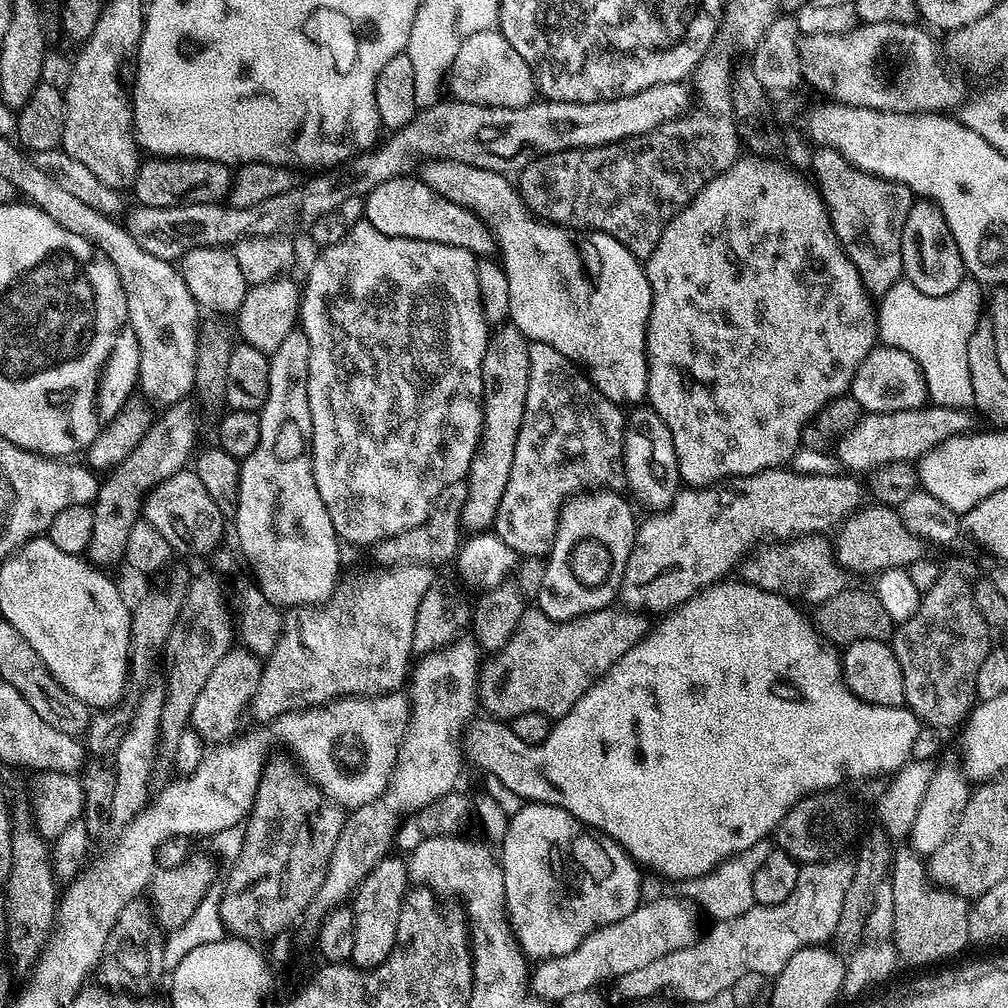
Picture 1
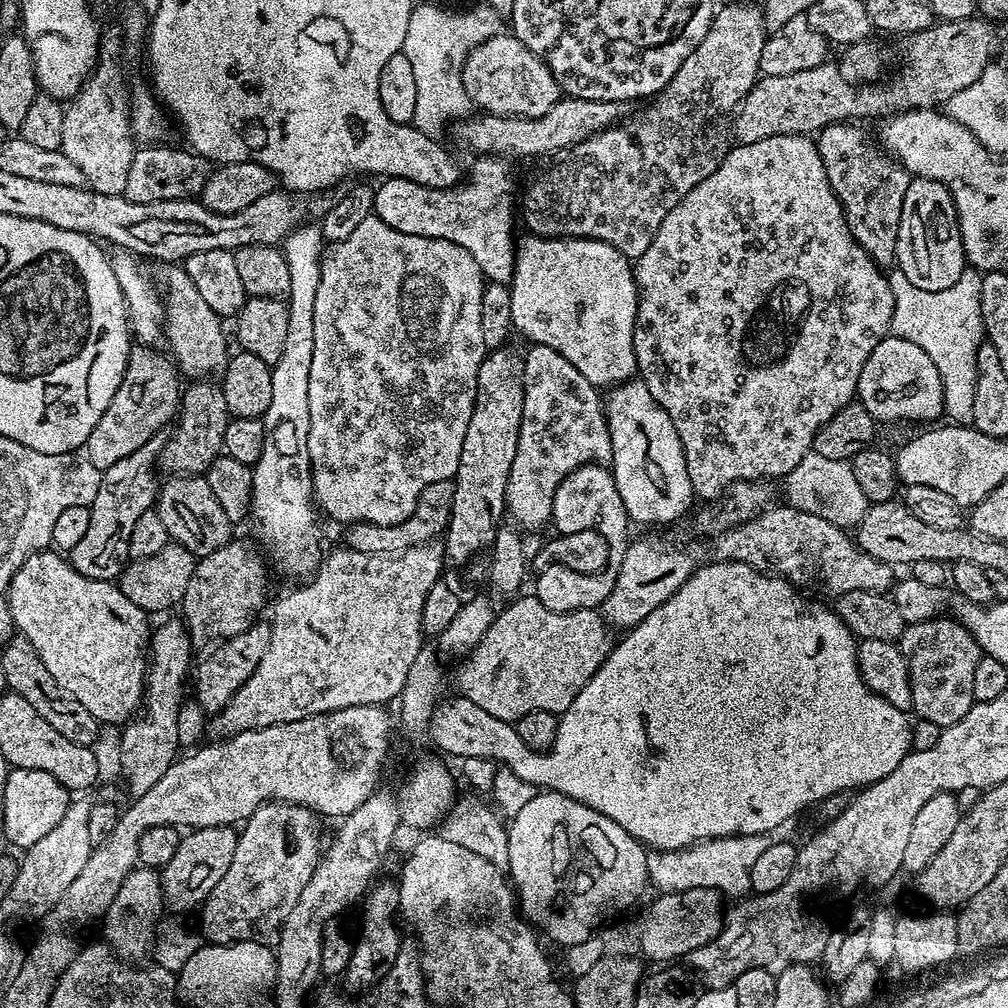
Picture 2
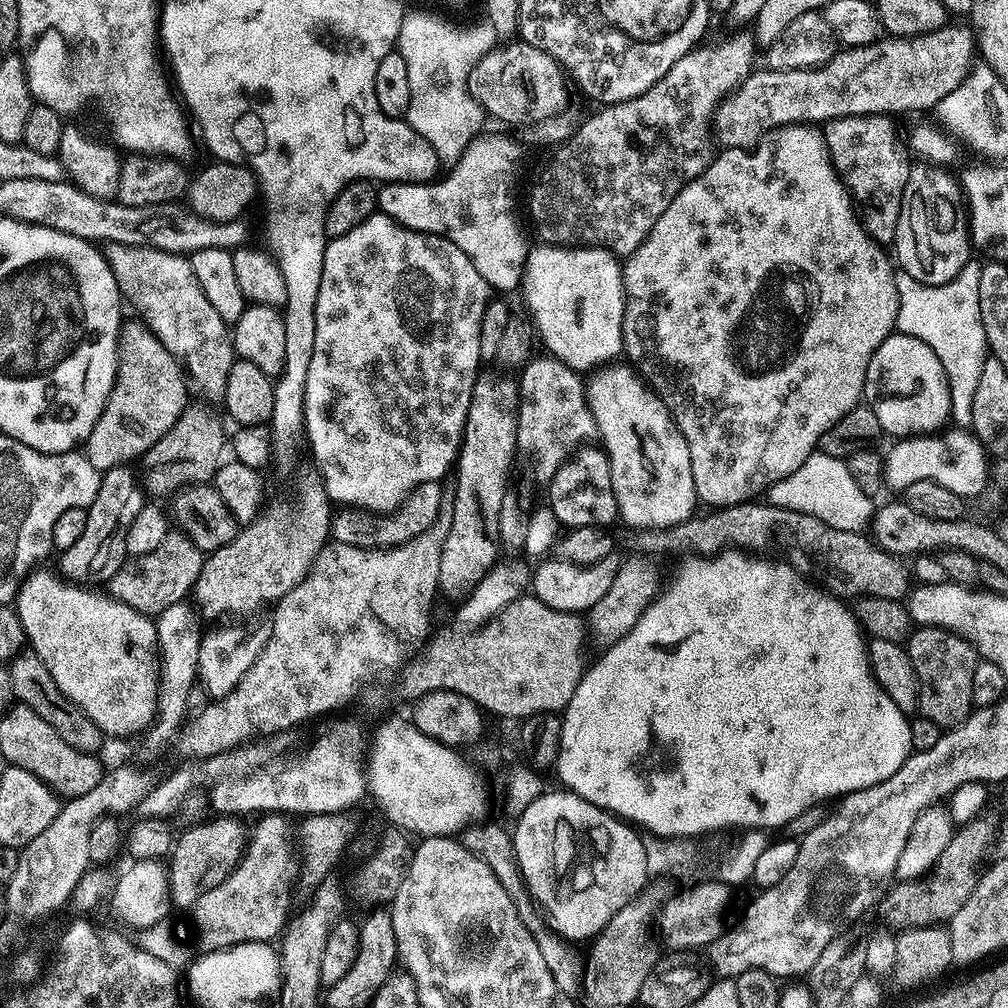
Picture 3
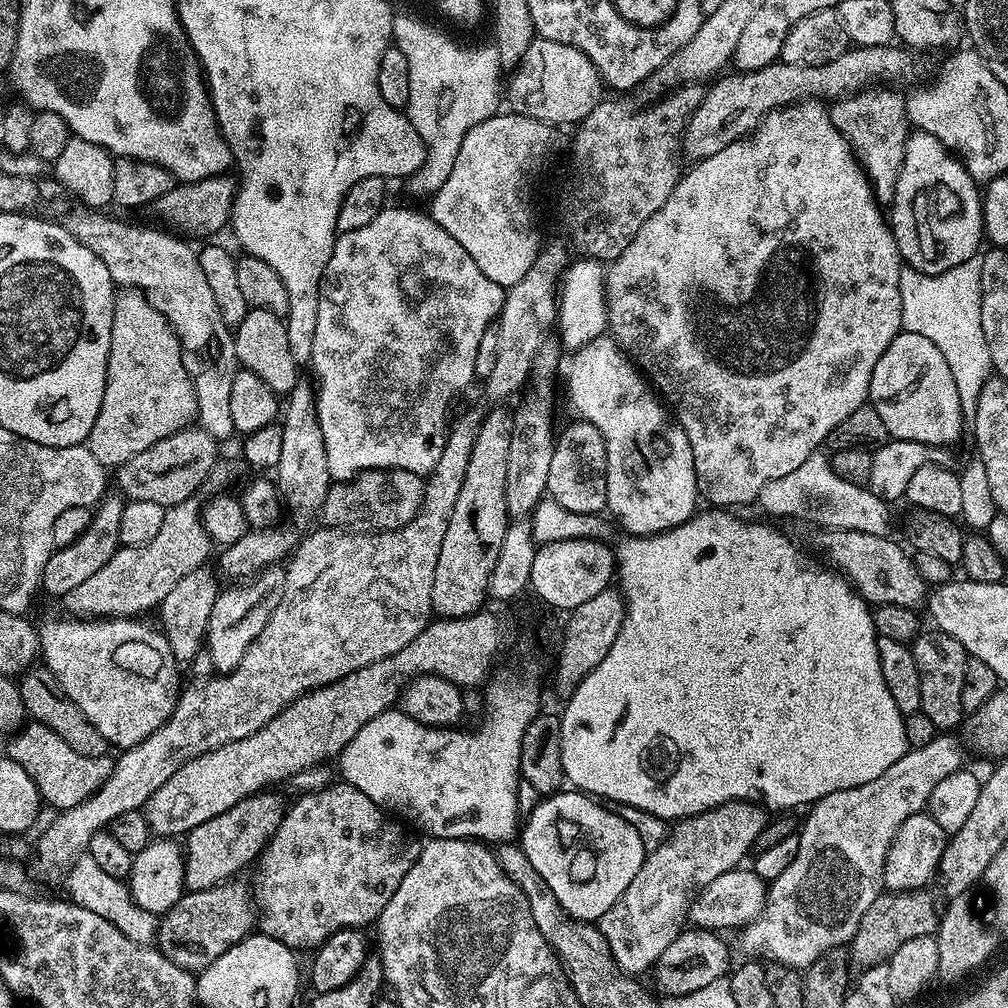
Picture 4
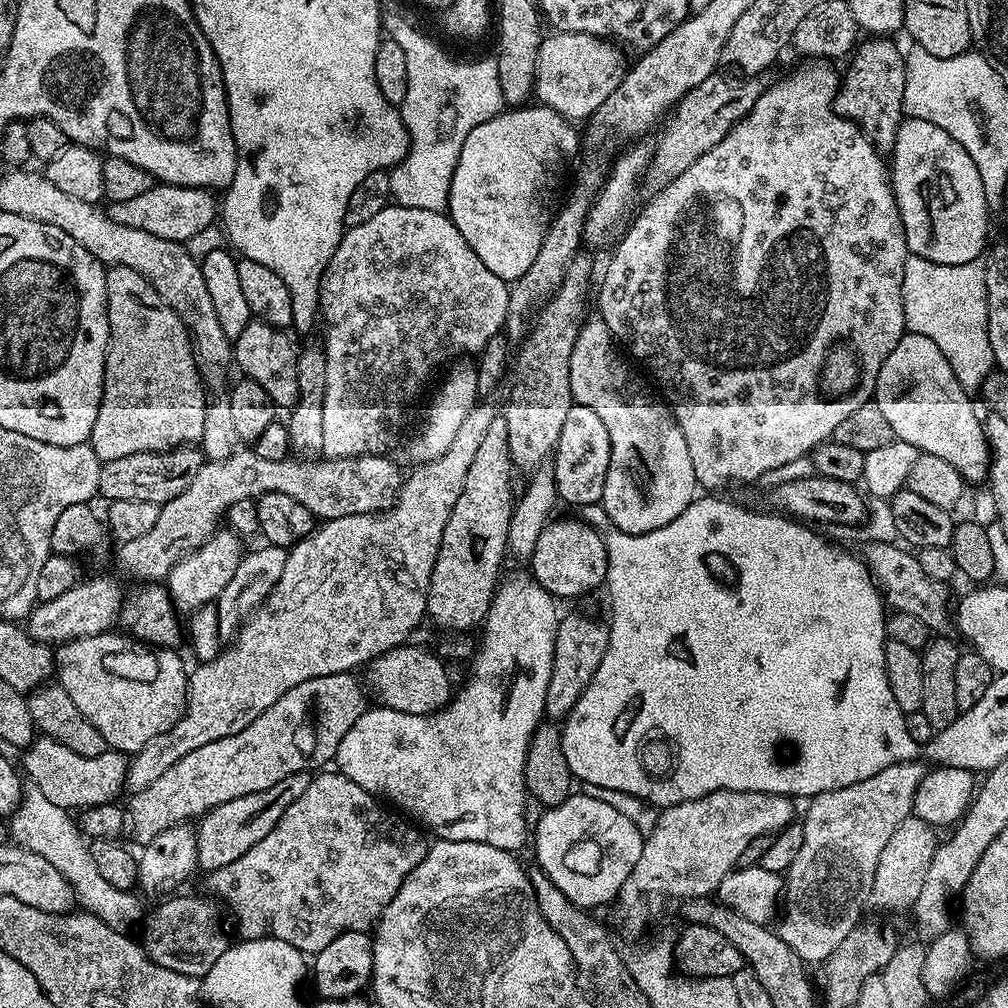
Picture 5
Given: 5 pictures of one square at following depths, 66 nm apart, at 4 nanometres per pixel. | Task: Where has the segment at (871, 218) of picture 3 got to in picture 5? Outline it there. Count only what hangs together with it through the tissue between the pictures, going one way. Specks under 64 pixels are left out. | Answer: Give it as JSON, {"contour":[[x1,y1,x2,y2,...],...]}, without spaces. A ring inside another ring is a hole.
{"contour":[[868,38,857,43,847,61,848,73,843,73,832,109,842,118,854,122,881,153,891,153,904,114,906,90,906,60,902,48,892,38]]}

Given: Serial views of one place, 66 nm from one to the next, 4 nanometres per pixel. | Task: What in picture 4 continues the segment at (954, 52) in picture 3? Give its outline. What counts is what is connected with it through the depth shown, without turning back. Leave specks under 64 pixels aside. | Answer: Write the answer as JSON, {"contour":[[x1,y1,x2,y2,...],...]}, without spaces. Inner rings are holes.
{"contour":[[892,44,869,48,852,46,847,52,834,58,834,62,820,64,817,68,777,62,757,72,740,72,736,76,721,75,721,80,709,92,703,93,700,105,688,119,682,141,683,151,687,155,689,152,693,161,702,161,707,156,718,154,718,150,726,150,726,146,734,141,751,136,760,121,776,108,813,98,836,102,873,87,877,82,883,81,880,80,883,76,889,76,893,80,891,83,896,86,915,85,916,60,911,55,915,56,907,47]]}

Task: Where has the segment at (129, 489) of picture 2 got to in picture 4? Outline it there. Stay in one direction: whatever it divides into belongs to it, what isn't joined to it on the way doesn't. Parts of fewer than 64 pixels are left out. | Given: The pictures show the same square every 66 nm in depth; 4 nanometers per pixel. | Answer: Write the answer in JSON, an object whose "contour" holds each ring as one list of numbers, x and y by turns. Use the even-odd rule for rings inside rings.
{"contour":[[105,495,95,511,92,512,92,522,88,525,88,529,74,542,53,551,42,570,42,578,40,579,41,589,45,593,48,591,56,598,70,594,70,590,74,590,79,584,86,582,86,578,90,578,90,574,102,570,102,566,106,562,110,562,110,558,114,558,116,549,121,547,118,526,122,524,124,505,125,501,119,495]]}

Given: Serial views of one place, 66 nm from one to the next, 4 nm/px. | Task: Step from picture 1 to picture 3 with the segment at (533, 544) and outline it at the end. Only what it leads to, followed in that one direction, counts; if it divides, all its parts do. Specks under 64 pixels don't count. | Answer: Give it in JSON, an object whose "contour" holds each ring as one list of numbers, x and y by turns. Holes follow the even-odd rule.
{"contour":[[551,354,543,355,529,360,518,376,520,413,516,419,516,442,536,459,537,474,548,482,574,449,591,441,597,430,581,373]]}

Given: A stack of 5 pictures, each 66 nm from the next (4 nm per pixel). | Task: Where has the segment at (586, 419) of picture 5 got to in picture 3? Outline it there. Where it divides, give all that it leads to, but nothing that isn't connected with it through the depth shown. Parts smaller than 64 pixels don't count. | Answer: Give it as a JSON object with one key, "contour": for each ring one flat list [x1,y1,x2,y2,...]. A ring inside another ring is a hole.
{"contour":[[584,444,576,448,573,453,557,469,548,482,548,505,563,527,574,529,578,527,597,526,607,527,608,523,616,520,619,512,617,500,614,498,612,479,607,452,594,444]]}

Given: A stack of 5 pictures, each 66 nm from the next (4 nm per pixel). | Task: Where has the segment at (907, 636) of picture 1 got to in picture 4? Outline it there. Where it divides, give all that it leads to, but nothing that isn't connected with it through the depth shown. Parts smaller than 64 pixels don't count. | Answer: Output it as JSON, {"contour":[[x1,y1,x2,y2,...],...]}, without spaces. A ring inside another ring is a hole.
{"contour":[[939,630,931,631,921,631,910,645,914,662,918,666,918,683,922,690,920,711,926,714,926,718,930,718,930,722,934,722,936,729,948,734,966,719,962,708,962,686,970,657,958,638,950,638,950,634]]}

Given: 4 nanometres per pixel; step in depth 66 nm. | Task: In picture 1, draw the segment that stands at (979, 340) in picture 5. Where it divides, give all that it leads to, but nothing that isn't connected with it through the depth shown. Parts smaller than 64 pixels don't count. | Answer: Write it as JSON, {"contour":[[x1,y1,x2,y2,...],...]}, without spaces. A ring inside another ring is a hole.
{"contour":[[906,278,897,280,890,290,878,300,878,340,883,347,897,348,910,354,928,382,929,401,937,408,971,409,974,405,974,386,970,386,970,362,966,362,966,346,970,343,970,334,982,318,982,309,986,304,985,293,979,280,966,278,962,283,943,294,933,294,923,288,916,288]]}

